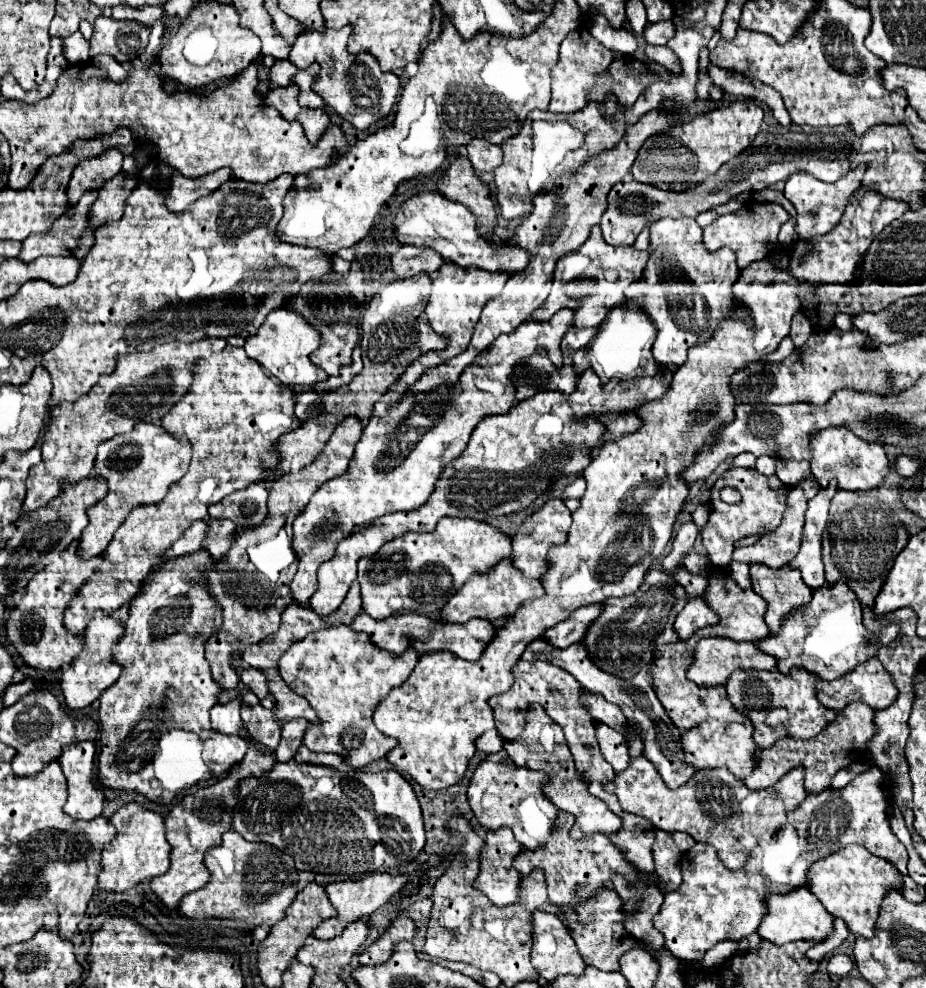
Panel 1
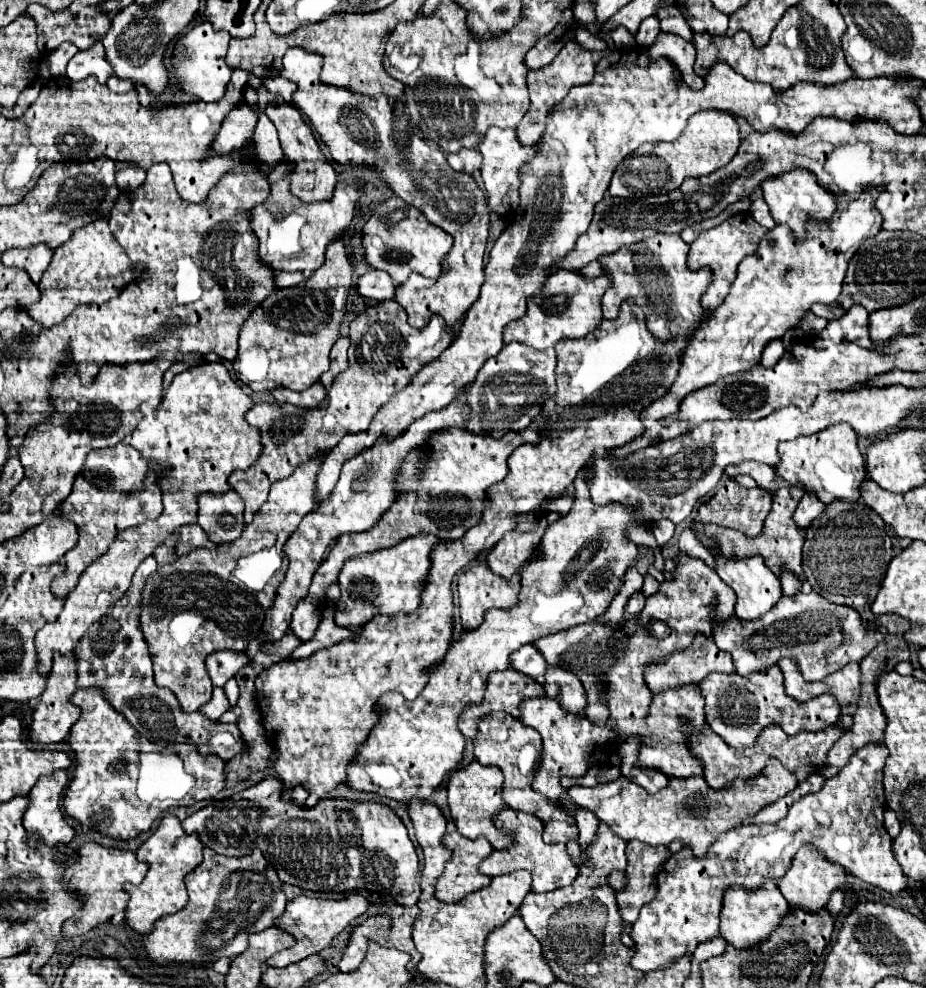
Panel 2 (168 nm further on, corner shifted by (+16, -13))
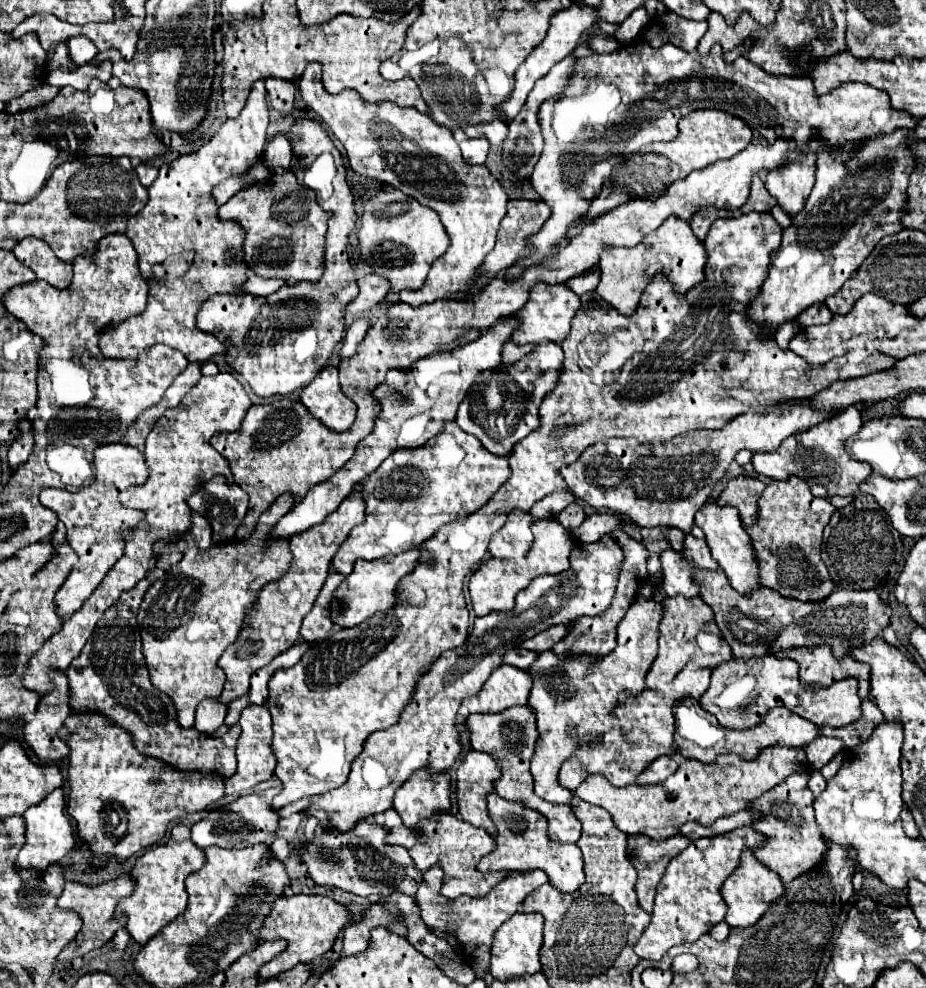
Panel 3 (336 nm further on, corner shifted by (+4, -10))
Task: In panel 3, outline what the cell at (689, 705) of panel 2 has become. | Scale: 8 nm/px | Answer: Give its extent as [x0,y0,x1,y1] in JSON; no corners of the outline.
[558,660,712,792]

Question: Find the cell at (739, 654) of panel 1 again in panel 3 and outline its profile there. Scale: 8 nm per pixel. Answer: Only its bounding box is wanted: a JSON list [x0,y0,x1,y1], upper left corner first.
[652,584,728,686]

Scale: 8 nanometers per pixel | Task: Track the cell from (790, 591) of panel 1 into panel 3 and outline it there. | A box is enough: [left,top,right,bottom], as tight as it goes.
[696,502,760,592]

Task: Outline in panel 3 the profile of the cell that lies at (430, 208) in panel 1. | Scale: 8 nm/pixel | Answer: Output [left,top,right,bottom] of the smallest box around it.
[358,190,448,292]

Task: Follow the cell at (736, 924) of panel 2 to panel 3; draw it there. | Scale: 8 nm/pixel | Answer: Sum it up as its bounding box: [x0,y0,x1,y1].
[720,850,784,928]

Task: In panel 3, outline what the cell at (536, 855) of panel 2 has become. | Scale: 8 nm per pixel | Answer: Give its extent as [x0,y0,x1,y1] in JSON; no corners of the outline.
[478,794,584,892]

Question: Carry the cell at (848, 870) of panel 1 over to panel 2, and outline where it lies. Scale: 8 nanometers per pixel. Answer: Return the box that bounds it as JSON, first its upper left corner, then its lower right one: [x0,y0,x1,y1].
[776,847,854,913]

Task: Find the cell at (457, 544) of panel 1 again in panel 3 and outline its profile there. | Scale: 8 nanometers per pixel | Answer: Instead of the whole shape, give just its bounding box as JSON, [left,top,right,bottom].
[330,548,420,628]

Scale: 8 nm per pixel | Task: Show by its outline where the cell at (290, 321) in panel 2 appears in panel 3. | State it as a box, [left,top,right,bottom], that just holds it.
[196,120,358,398]

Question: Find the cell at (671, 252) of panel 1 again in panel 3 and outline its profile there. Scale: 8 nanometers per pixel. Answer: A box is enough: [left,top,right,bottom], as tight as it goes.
[596,216,706,314]

